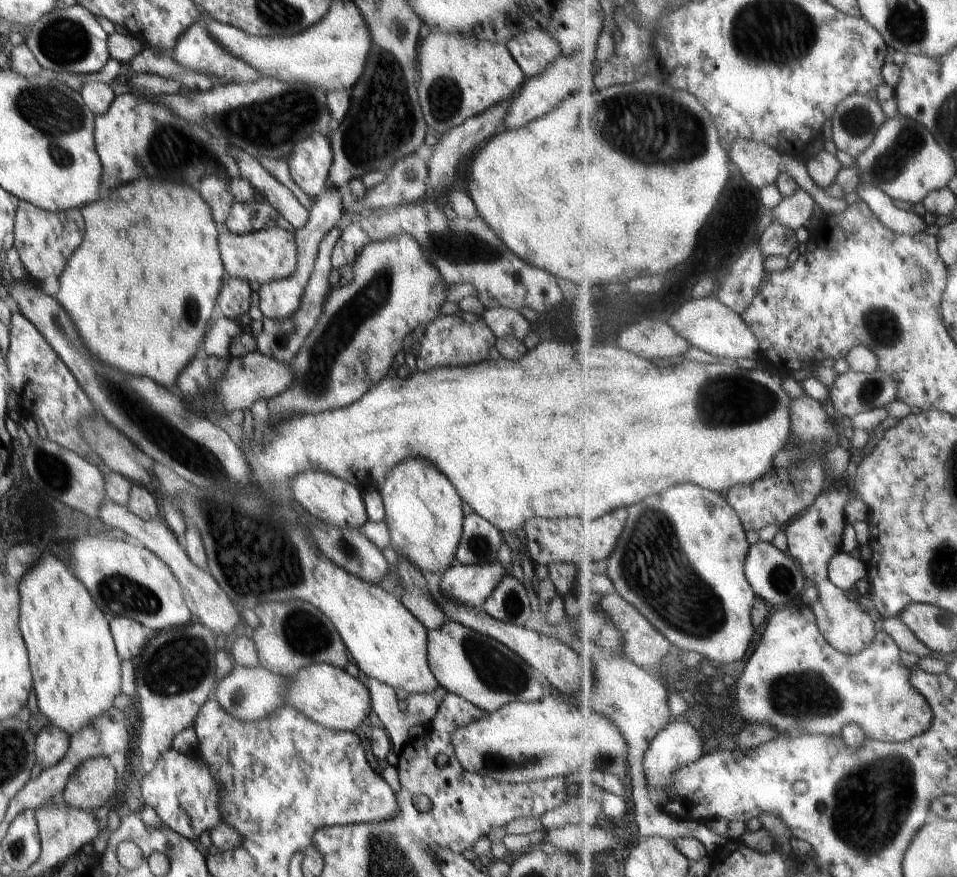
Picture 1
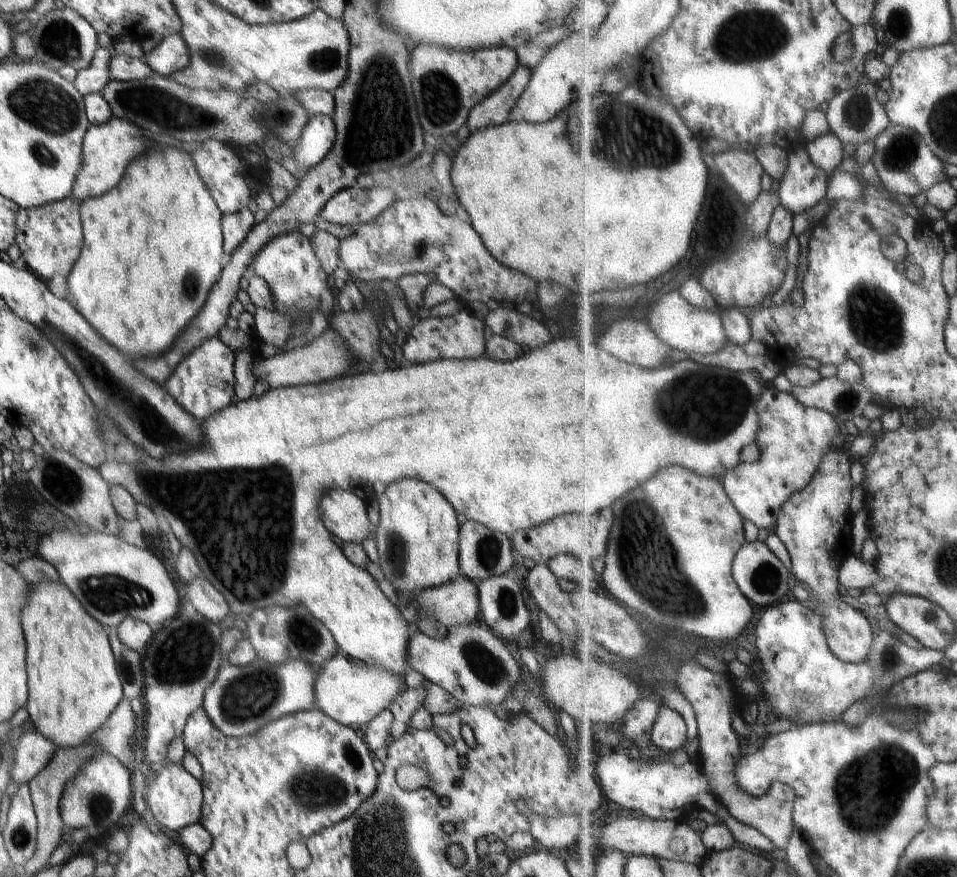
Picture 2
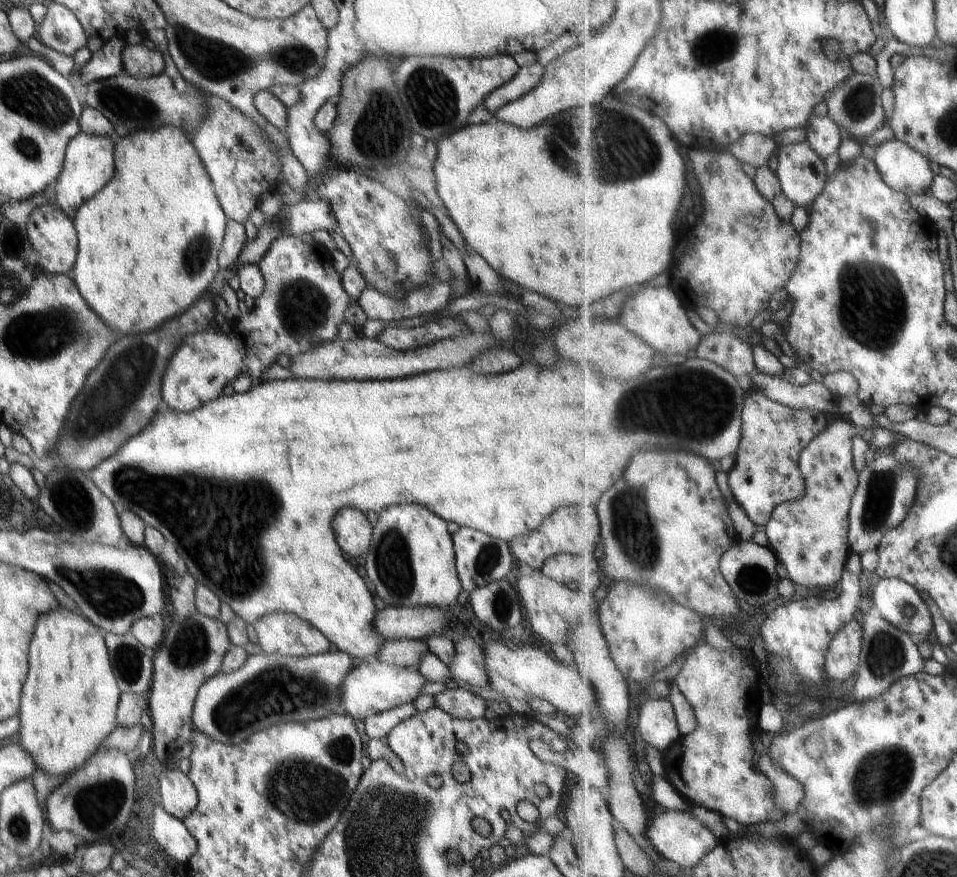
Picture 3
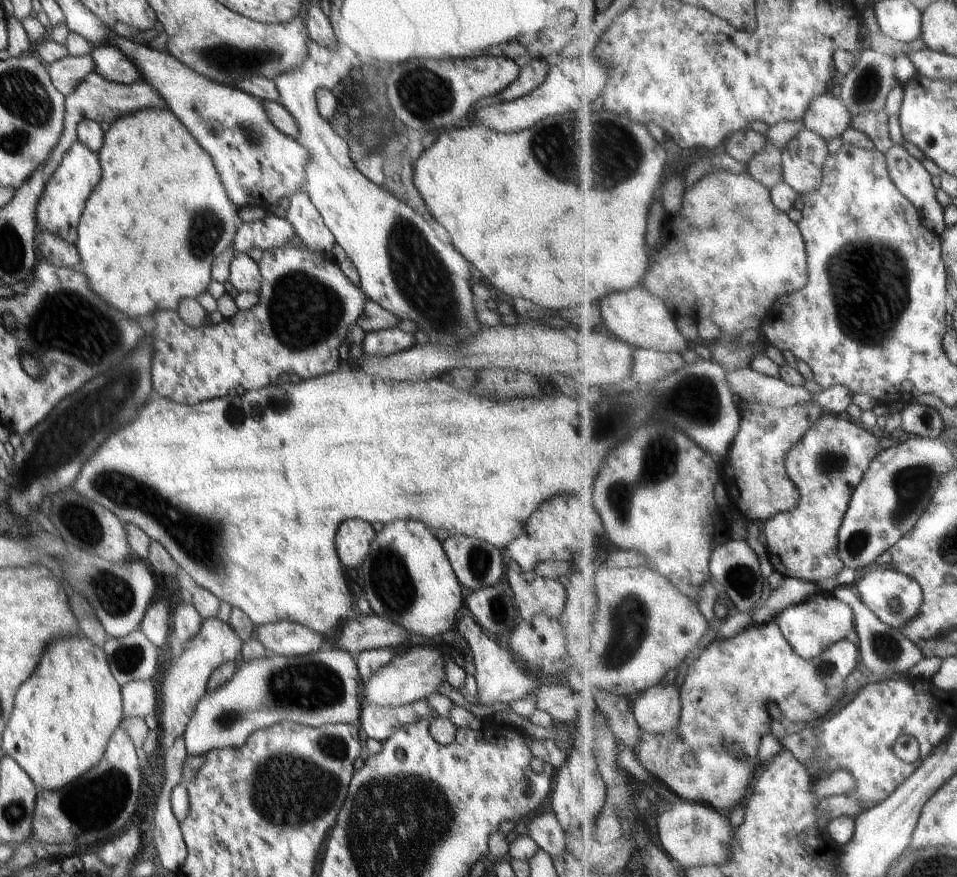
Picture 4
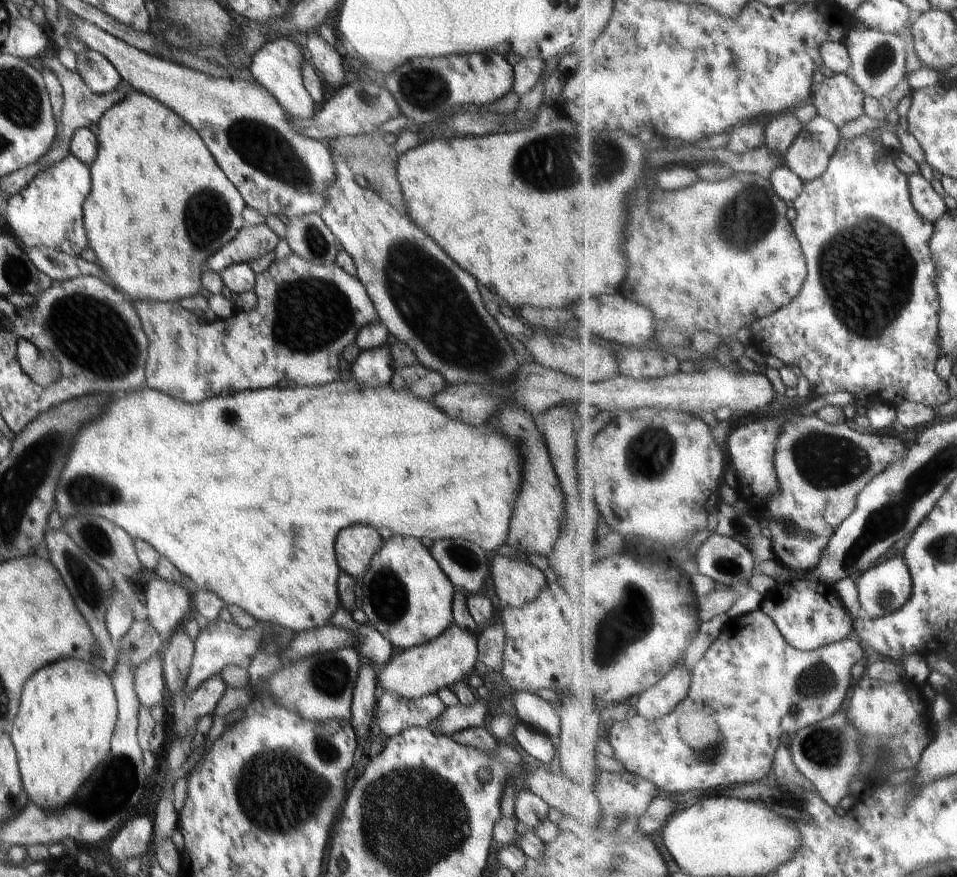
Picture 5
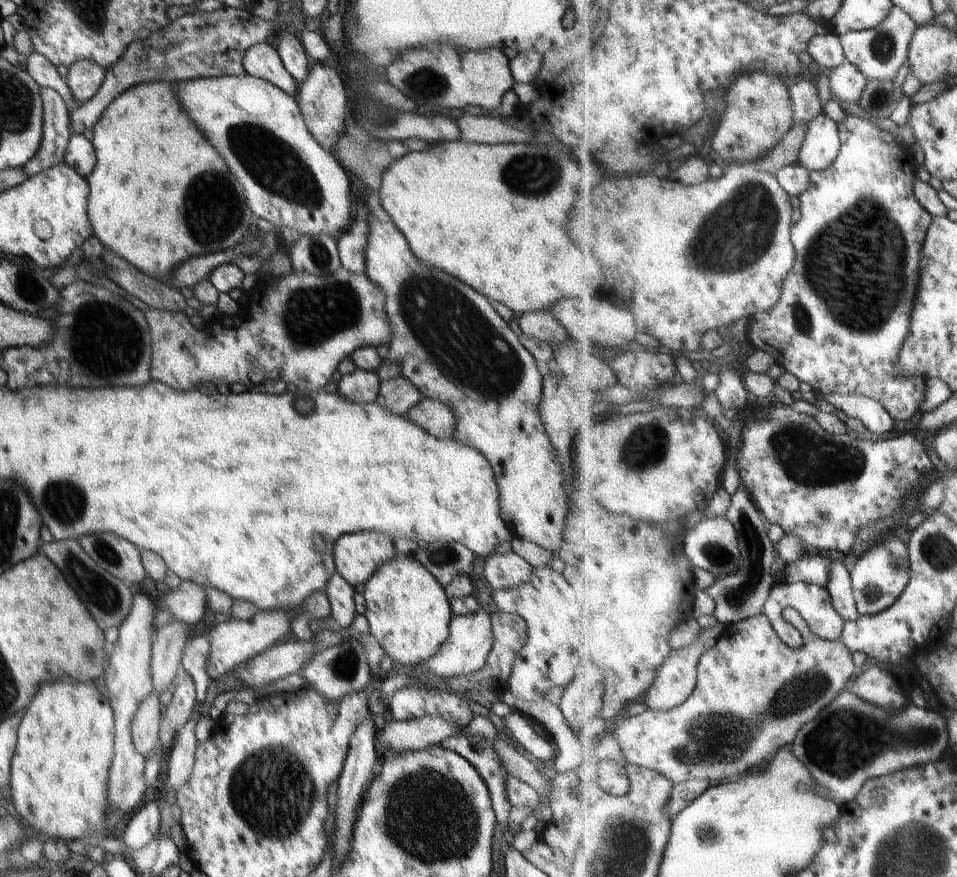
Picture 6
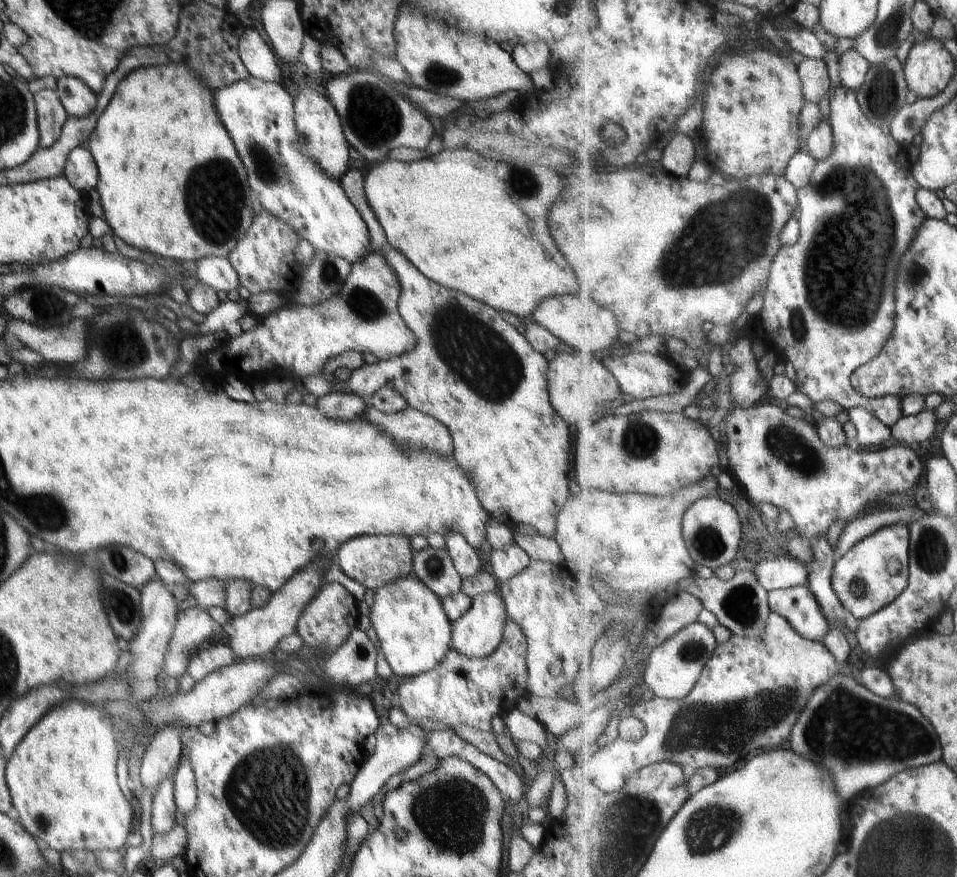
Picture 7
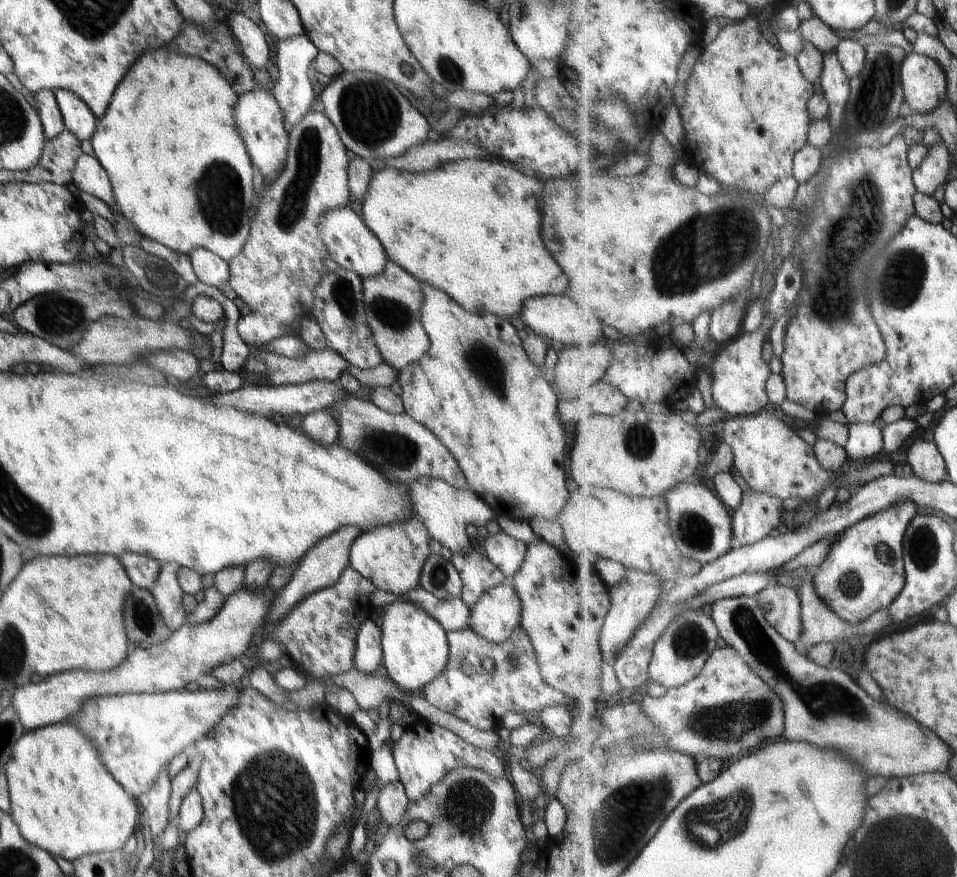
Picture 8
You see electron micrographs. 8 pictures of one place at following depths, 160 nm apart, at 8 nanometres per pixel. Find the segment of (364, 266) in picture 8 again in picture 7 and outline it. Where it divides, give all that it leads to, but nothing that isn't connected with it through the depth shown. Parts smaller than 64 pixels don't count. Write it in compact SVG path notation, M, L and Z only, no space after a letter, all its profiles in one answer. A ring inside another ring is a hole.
M251 76L213 93L216 110L235 142L247 170L250 190L260 204L297 230L318 251L336 255L350 264L372 253L368 227L342 185L303 154L298 144L294 99L284 86Z

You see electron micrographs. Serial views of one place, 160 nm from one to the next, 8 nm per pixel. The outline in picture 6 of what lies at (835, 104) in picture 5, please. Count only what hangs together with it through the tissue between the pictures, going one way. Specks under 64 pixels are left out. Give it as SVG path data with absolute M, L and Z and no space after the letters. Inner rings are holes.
M846 59L830 73L830 88L834 98L846 102L860 102L868 83L867 76L850 59Z

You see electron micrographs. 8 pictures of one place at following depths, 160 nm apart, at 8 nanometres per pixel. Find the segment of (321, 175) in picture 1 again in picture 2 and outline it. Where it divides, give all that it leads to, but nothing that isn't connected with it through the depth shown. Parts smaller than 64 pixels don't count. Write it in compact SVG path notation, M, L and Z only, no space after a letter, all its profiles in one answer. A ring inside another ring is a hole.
M316 115L304 125L300 138L293 144L293 162L302 162L308 169L319 163L335 141L335 122L329 116Z

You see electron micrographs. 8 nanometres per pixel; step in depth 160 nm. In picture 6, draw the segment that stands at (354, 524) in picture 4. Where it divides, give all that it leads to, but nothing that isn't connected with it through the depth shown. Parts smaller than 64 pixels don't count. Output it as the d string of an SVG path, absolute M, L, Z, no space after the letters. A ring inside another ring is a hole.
M362 531L345 534L333 546L336 572L361 589L385 563L396 556L393 538L387 534Z

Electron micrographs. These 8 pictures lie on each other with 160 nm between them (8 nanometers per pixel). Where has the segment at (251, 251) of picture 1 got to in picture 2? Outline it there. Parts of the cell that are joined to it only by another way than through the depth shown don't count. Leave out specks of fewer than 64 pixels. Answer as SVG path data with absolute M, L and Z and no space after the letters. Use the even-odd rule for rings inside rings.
M299 230L278 235L267 242L251 262L254 275L263 278L272 293L274 312L289 315L292 319L299 313L310 320L320 310L329 321L332 318L332 307L336 304L336 290L327 283L327 275L321 262L315 255L311 239L306 238Z

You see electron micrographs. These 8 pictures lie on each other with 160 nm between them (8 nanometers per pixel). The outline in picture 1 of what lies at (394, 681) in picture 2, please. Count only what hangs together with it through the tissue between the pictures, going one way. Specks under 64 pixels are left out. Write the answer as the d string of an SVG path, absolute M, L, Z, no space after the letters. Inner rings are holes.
M312 663L302 667L296 676L288 681L285 702L305 714L320 726L337 731L354 731L360 724L368 722L371 711L369 690L348 672L326 663Z

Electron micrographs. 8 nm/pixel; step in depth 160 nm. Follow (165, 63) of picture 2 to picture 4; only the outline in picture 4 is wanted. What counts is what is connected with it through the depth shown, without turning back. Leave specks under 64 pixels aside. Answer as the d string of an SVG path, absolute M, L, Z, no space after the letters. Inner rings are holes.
M112 46L94 47L89 53L94 63L94 71L107 81L118 84L132 84L142 78L129 58Z

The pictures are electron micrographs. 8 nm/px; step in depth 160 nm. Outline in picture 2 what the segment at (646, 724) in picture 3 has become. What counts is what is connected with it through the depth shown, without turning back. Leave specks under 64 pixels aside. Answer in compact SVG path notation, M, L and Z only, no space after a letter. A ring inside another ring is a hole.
M666 705L651 730L651 740L661 750L672 752L683 748L689 737L689 726L681 712Z

